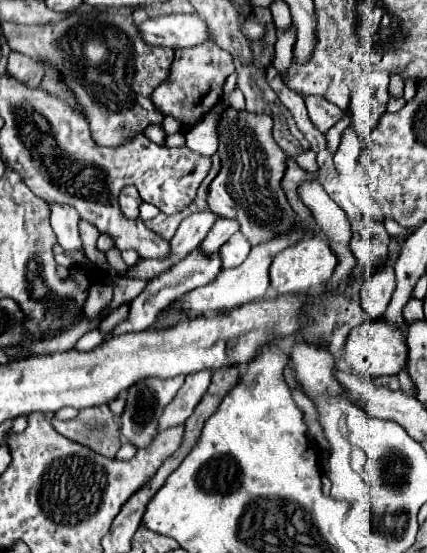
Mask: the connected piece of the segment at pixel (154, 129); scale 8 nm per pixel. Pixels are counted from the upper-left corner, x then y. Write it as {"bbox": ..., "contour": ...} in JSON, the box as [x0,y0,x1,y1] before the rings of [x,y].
{"bbox":[143,124,165,144],"contour":[[[149,124],[149,126],[143,130],[143,134],[145,134],[149,140],[157,142],[157,144],[163,144],[163,140],[165,140],[165,132],[161,130],[159,124]]]}

